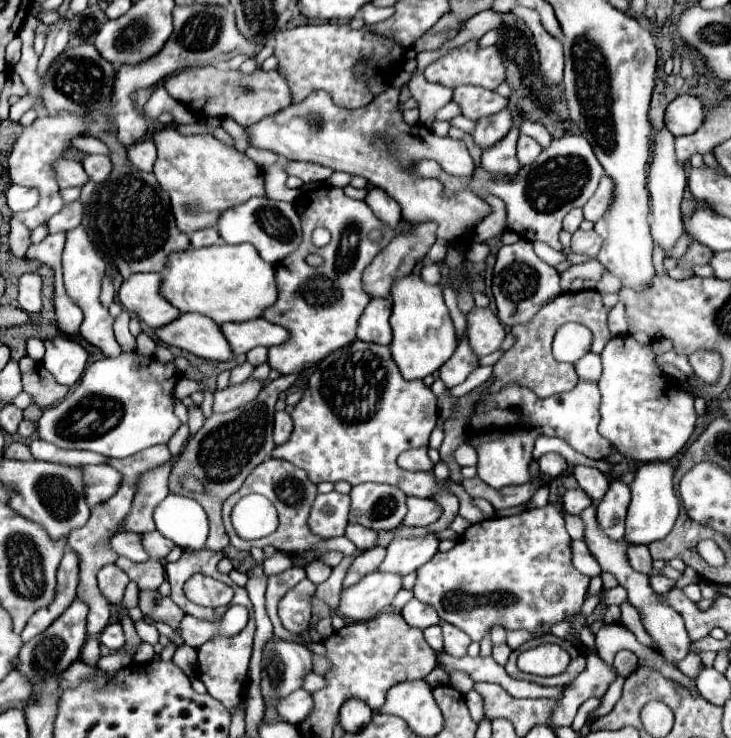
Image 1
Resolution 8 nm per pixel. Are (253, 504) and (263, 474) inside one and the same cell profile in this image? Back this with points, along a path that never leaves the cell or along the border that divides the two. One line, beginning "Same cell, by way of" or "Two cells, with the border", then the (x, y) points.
Two cells, with the border (251, 540), (245, 540), (235, 532), (231, 518), (235, 504), (247, 495), (257, 493), (267, 497), (273, 503), (279, 515), (279, 527), (277, 529)

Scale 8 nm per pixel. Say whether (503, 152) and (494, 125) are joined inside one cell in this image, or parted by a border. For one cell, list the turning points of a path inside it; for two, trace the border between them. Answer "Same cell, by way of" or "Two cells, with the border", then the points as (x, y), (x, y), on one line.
Two cells, with the border (484, 151), (497, 144), (499, 140), (503, 140), (512, 127)

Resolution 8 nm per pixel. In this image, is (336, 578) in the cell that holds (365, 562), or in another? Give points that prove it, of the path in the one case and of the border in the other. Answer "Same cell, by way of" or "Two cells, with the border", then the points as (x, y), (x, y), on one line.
Two cells, with the border (342, 589), (342, 583), (345, 579), (347, 570), (349, 569), (349, 566), (353, 563), (353, 560), (356, 558), (356, 555)

